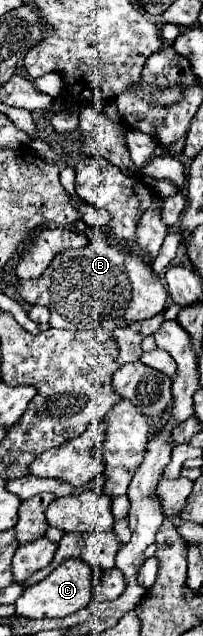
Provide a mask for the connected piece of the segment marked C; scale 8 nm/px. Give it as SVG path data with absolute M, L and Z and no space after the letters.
M64 560L52 574L48 574L42 582L24 588L24 594L16 600L16 616L24 618L64 618L68 614L78 612L80 608L88 606L92 598L92 568L82 560Z

